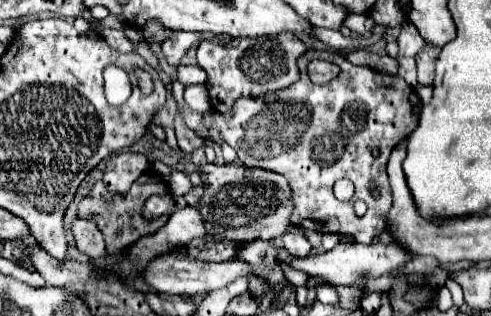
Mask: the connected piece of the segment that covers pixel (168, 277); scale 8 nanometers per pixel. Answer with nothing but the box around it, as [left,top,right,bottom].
[144,253,268,297]

